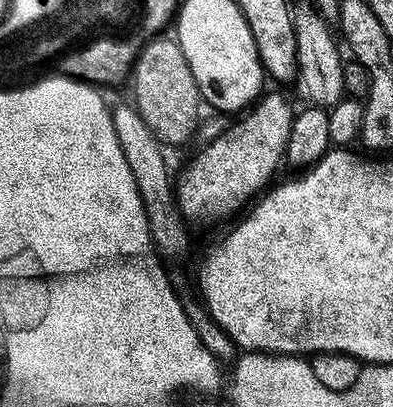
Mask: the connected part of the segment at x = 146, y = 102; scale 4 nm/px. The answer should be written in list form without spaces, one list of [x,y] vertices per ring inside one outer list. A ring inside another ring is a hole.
[[[157,36],[142,45],[133,64],[131,83],[136,110],[159,143],[181,146],[197,130],[197,113],[203,99],[195,84],[195,76],[183,56],[181,47],[172,37]]]

